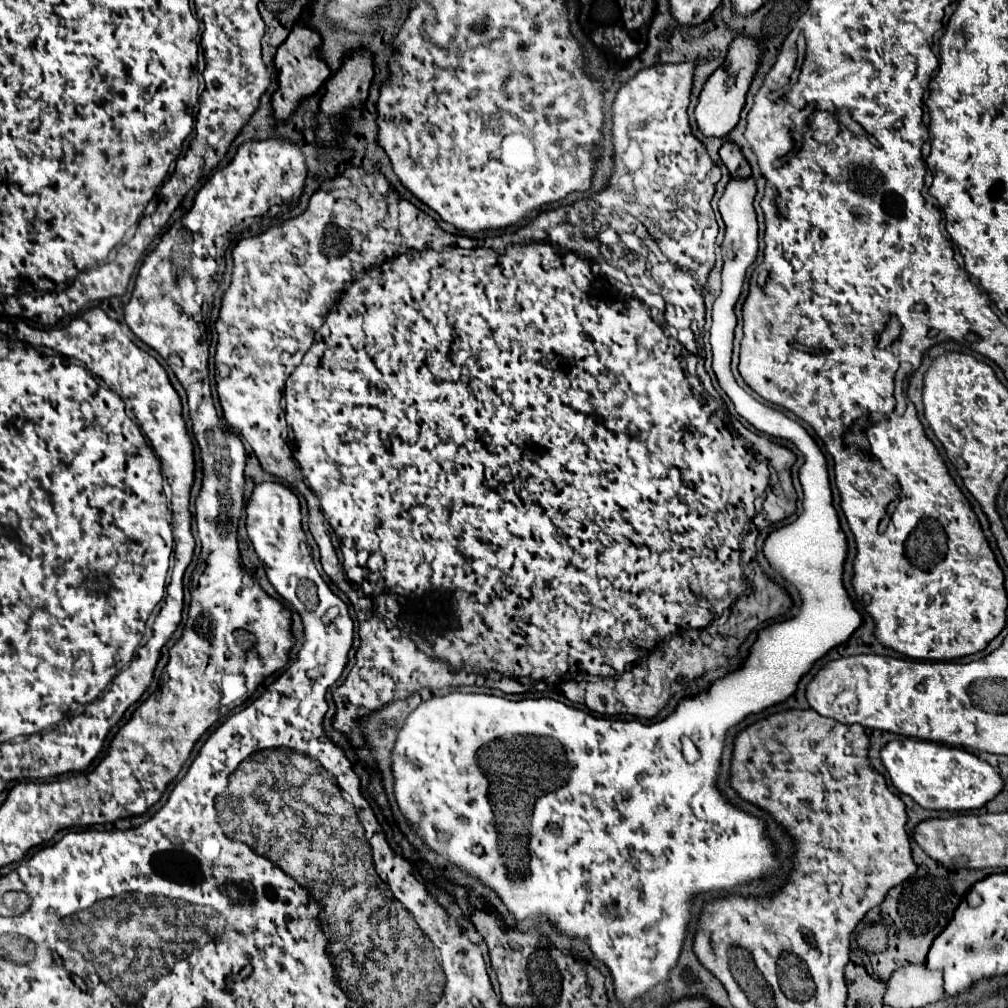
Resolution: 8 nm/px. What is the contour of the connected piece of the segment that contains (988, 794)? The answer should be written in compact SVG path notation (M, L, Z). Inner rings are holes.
M905 738L889 742L881 750L881 760L889 772L893 786L927 810L977 810L1003 790L1001 774L989 762L963 748Z

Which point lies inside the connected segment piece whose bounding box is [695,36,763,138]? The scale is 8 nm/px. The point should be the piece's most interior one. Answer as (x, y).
(723, 96)

